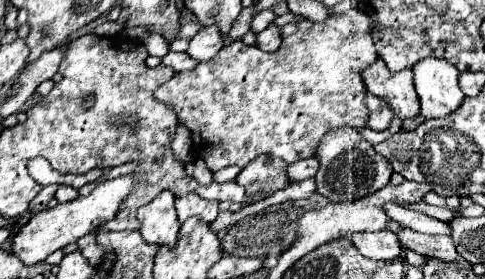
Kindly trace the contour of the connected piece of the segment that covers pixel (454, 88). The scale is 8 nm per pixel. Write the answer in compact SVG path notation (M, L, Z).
M426 57L418 61L414 67L414 85L420 99L420 115L424 119L430 117L446 117L454 113L466 99L460 89L460 73L448 61Z

